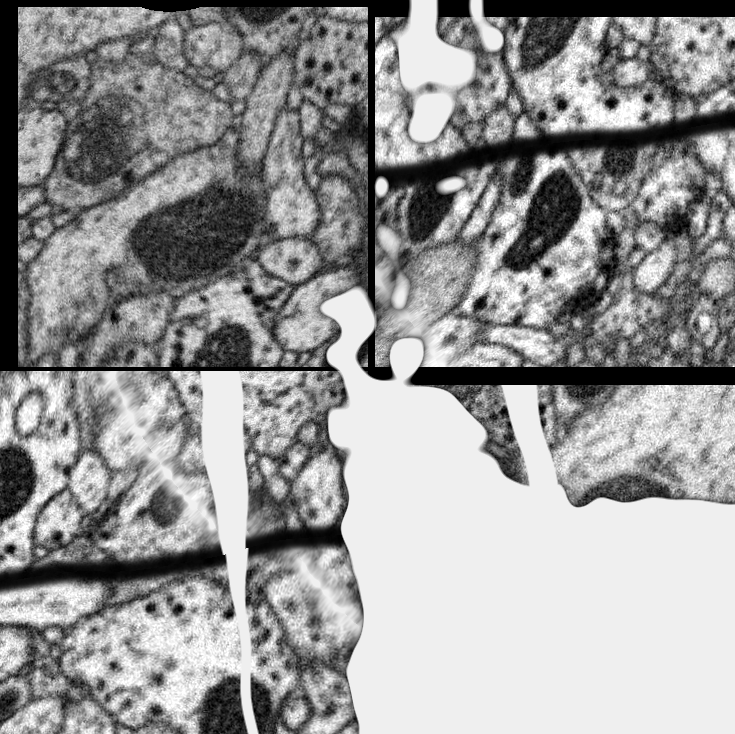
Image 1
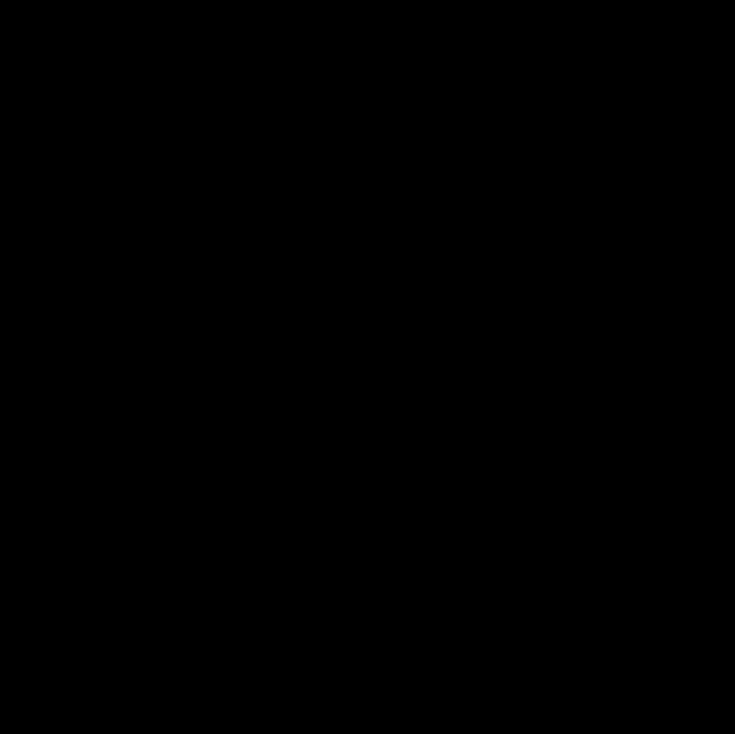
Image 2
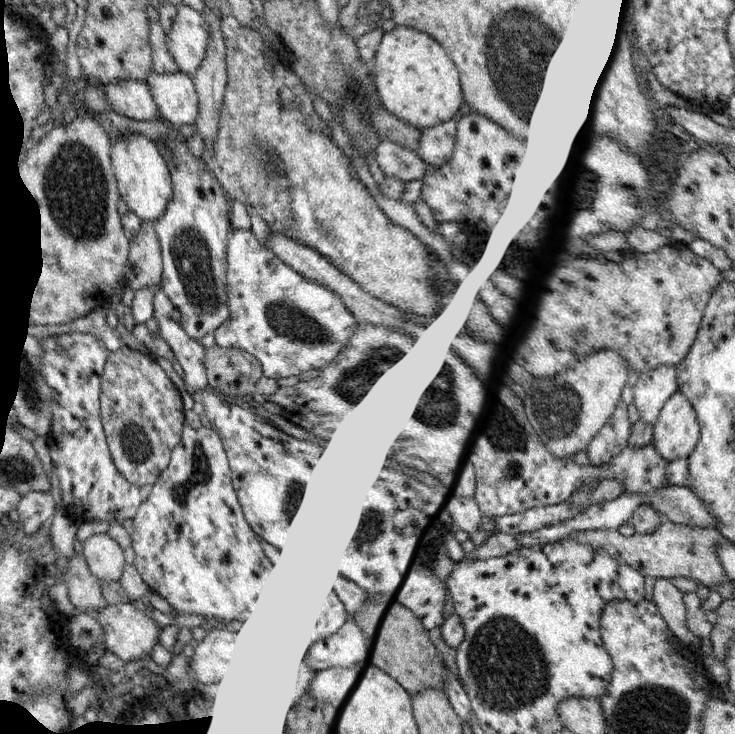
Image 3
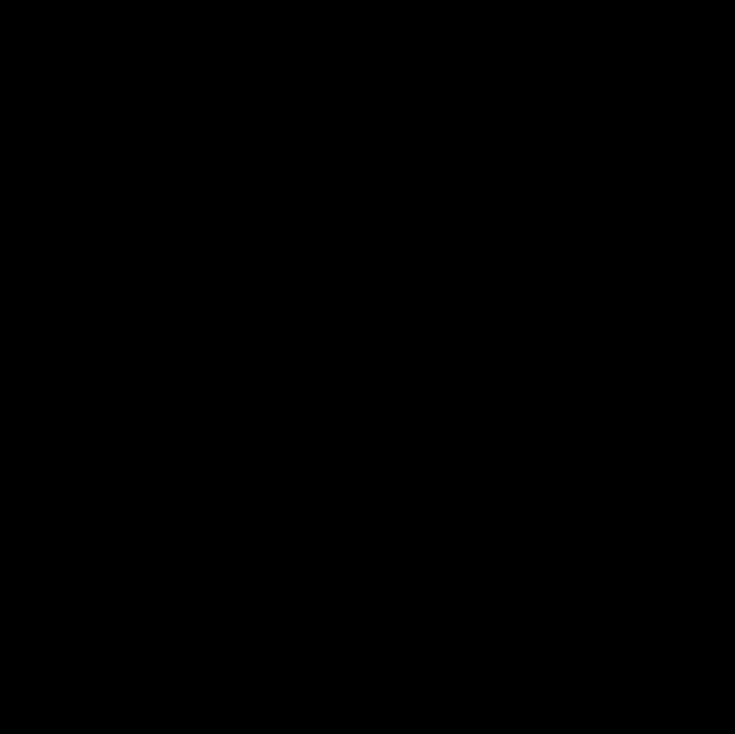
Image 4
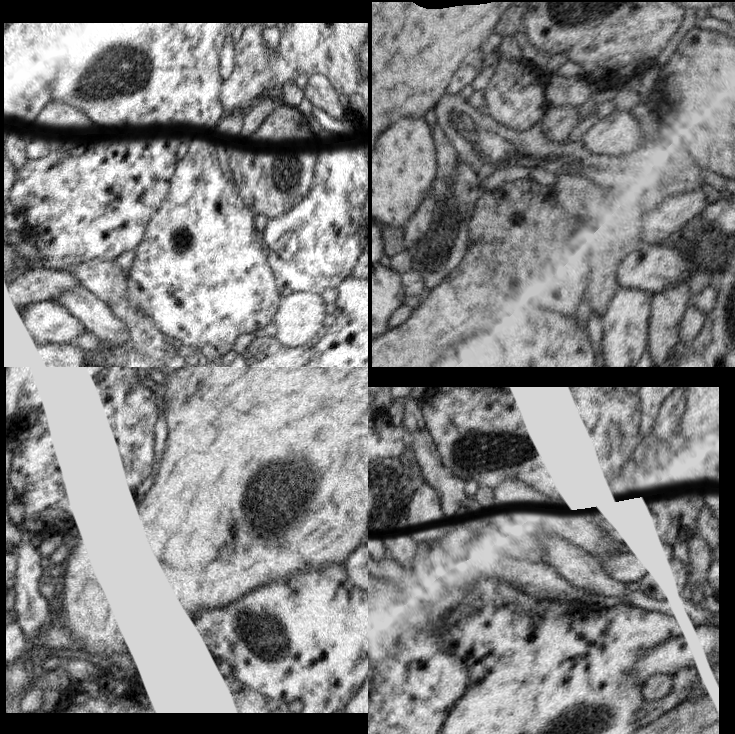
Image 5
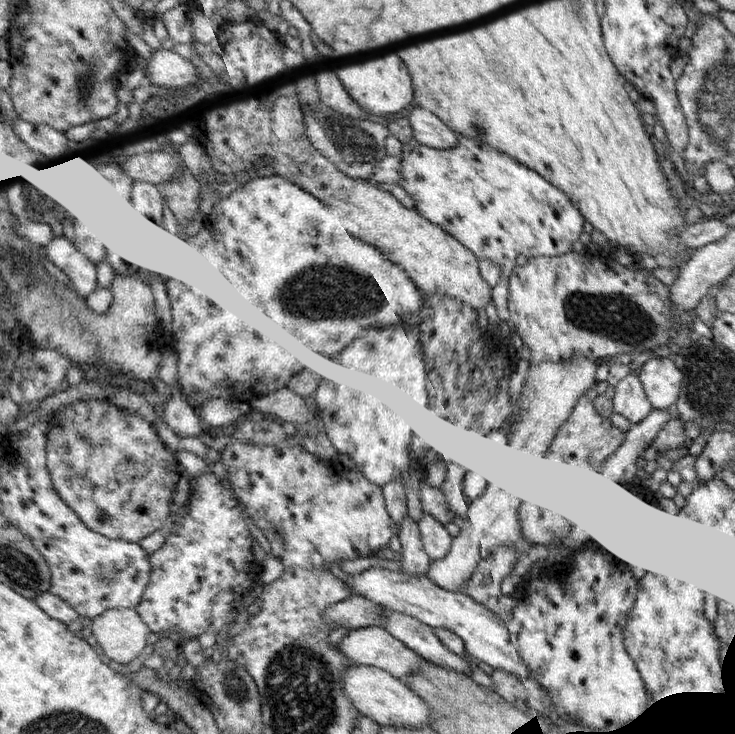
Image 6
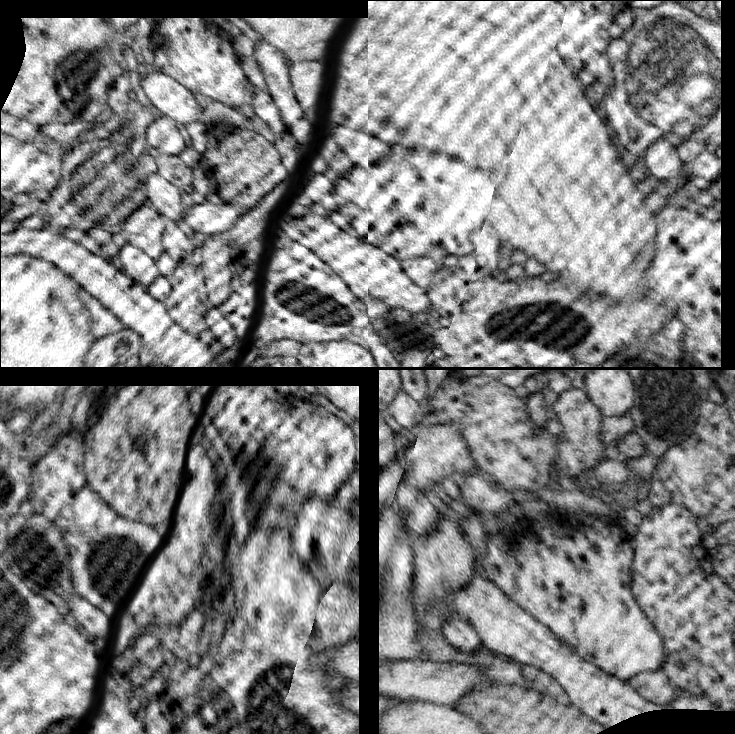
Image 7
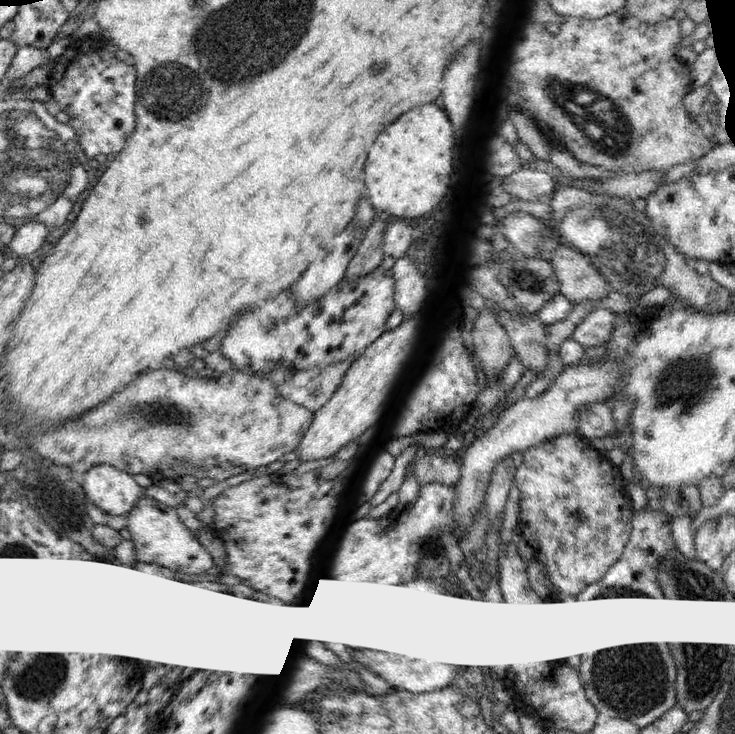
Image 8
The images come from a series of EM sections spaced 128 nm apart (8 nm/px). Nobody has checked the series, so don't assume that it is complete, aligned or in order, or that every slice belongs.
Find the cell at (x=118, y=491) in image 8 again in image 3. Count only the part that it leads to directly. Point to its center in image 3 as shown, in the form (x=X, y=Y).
(x=675, y=432)

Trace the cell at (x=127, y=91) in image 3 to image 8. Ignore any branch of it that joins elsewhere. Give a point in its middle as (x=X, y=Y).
(x=521, y=229)

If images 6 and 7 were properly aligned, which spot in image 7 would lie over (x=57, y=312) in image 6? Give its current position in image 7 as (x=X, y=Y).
(x=124, y=302)

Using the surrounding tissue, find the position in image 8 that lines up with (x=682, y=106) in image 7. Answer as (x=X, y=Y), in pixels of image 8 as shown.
(x=9, y=188)

